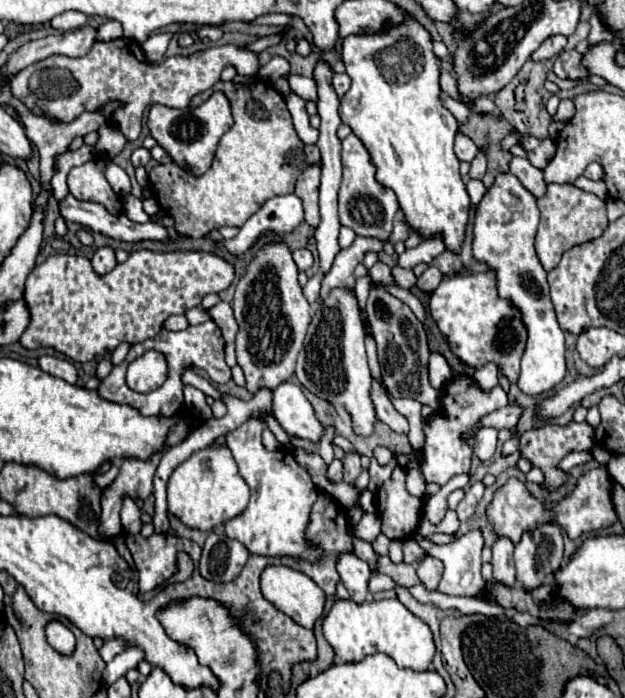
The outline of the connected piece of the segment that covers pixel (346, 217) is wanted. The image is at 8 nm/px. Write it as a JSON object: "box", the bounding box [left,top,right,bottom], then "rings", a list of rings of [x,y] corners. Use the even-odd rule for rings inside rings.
{"box":[338,134,400,240],"rings":[[[354,134],[342,140],[342,166],[344,178],[338,192],[340,224],[352,228],[358,236],[376,236],[386,240],[388,234],[392,232],[394,216],[400,206],[396,194],[390,188],[384,188],[382,184],[376,182],[376,166],[372,164],[372,158],[368,156],[368,150],[364,148],[362,140]]]}

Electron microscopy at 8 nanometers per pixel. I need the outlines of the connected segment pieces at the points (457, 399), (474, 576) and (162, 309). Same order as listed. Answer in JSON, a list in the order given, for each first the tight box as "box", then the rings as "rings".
[{"box":[420,374,508,484],"rings":[[[456,374],[452,380],[446,382],[444,388],[440,388],[440,408],[426,420],[424,424],[424,446],[420,450],[422,458],[422,474],[426,482],[446,484],[452,476],[468,472],[474,448],[468,446],[466,434],[474,434],[482,428],[480,416],[486,416],[488,412],[494,412],[498,408],[504,408],[508,404],[508,394],[502,390],[502,386],[496,386],[488,392],[484,392],[470,376]]]},{"box":[416,530,486,596],"rings":[[[470,530],[468,534],[460,536],[454,544],[446,544],[446,546],[438,546],[438,544],[430,542],[426,536],[420,536],[420,534],[416,536],[416,542],[426,550],[426,554],[432,554],[432,556],[436,556],[444,562],[444,576],[440,580],[440,590],[444,594],[476,596],[486,586],[486,580],[480,576],[480,566],[482,566],[480,554],[482,554],[482,548],[484,548],[482,530]]]},{"box":[20,250,234,362],"rings":[[[136,250],[128,256],[126,262],[116,264],[116,268],[104,276],[96,276],[92,264],[84,256],[56,254],[38,264],[28,280],[24,300],[30,308],[30,326],[20,338],[24,348],[56,348],[74,362],[90,362],[96,358],[106,358],[110,352],[122,344],[136,344],[146,338],[156,336],[162,330],[162,324],[172,314],[186,314],[190,308],[202,304],[206,294],[218,294],[226,290],[234,280],[234,264],[202,250],[172,250],[172,252],[154,252],[154,250]]]}]

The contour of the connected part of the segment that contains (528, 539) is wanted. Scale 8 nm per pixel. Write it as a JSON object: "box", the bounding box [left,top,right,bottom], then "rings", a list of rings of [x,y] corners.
{"box":[514,524,564,590],"rings":[[[538,524],[532,532],[524,532],[514,550],[516,578],[526,590],[552,580],[552,572],[564,556],[562,530],[556,524]]]}

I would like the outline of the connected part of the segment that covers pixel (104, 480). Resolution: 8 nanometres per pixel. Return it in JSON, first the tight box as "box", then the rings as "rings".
{"box":[94,460,122,488],"rings":[[[112,460],[112,468],[106,474],[96,474],[94,476],[94,482],[100,488],[106,488],[108,484],[112,484],[112,480],[116,480],[116,476],[120,474],[120,464],[122,464],[122,460]]]}

